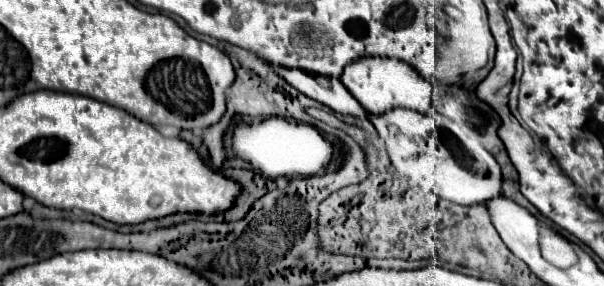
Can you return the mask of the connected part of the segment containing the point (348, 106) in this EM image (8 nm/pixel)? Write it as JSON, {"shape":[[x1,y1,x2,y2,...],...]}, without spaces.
{"shape":[[269,64,277,76,281,76,287,84,303,92,305,96,333,108,341,114,351,114,355,118,365,118,367,112,361,108,361,104,349,94,349,90,341,84,339,78,333,76,319,76,295,68,283,68,277,64]]}

